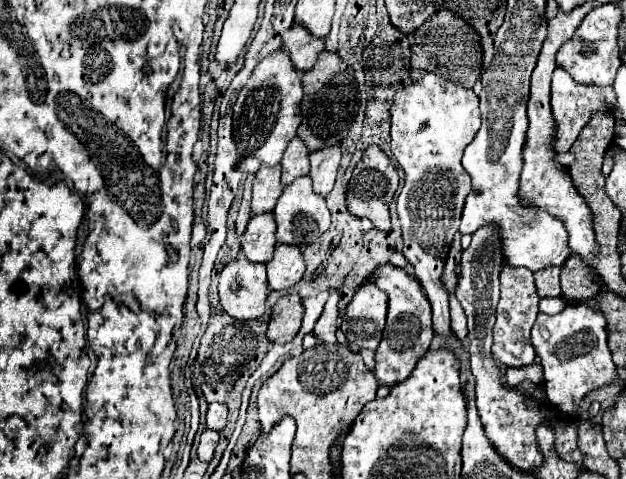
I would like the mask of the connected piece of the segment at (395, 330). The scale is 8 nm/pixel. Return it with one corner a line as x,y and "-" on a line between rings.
383,265
379,277
375,279
375,285
381,287
389,295
389,313
387,313
387,325
382,333
381,343
375,353
375,377
381,385
393,387
395,383
405,381
419,357
429,351
431,339
433,339
433,325
431,325
431,305
427,303
423,287
419,287
419,281
413,275
407,275
403,269
393,265

